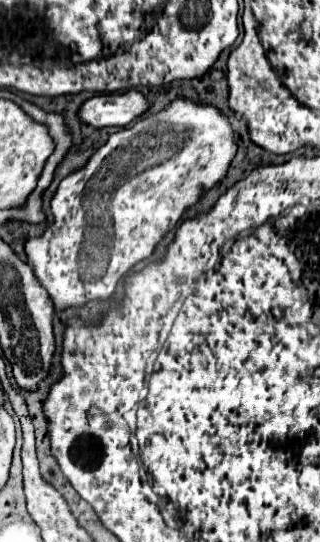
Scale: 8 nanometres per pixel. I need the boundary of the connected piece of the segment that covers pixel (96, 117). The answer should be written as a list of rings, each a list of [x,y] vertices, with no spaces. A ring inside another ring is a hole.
[[[129,90],[125,94],[101,94],[81,104],[77,118],[91,128],[117,126],[125,128],[133,118],[139,118],[149,108],[141,92]]]

